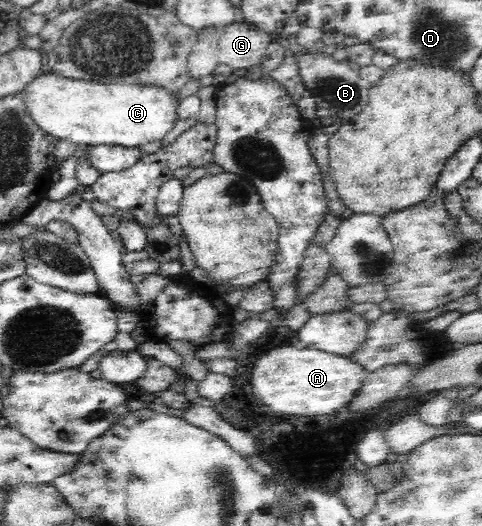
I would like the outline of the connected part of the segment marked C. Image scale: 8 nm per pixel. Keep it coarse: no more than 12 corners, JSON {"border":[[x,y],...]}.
{"border":[[48,69],[22,94],[36,125],[83,148],[140,149],[180,119],[160,86]]}

